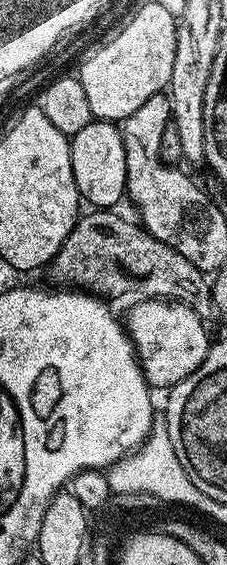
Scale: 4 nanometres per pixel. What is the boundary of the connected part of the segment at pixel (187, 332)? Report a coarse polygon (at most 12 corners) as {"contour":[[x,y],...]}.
{"contour":[[140,298],[125,315],[139,368],[170,389],[207,356],[204,320]]}

